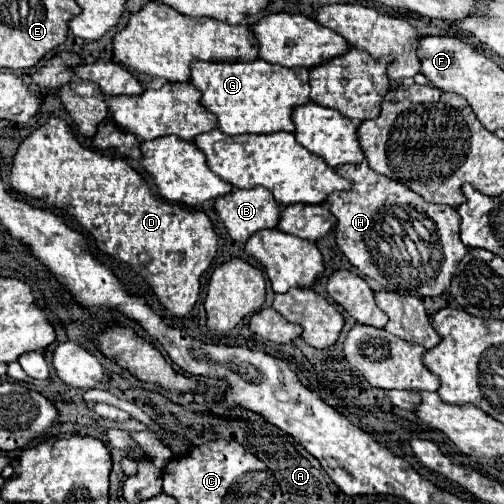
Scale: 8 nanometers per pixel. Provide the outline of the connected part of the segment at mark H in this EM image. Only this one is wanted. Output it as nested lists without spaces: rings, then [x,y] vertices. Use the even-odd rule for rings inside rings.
[[[366,162],[362,164],[342,164],[336,168],[336,172],[342,178],[348,178],[352,182],[352,188],[346,192],[334,192],[326,200],[328,210],[336,216],[336,244],[344,252],[344,256],[350,260],[352,266],[356,266],[364,276],[374,278],[380,282],[386,290],[392,292],[412,292],[422,296],[438,296],[442,294],[448,284],[450,276],[454,274],[454,264],[466,254],[466,246],[460,240],[458,230],[458,212],[452,206],[442,204],[430,204],[404,184],[390,180],[386,176],[376,174]],[[402,224],[414,224],[414,232],[422,238],[422,248],[426,256],[406,256],[396,248],[396,244],[388,242],[388,236],[398,236],[400,240],[410,232],[410,228],[402,228]],[[438,244],[438,256],[430,254]],[[434,262],[432,270],[422,270],[424,266],[430,266]]]

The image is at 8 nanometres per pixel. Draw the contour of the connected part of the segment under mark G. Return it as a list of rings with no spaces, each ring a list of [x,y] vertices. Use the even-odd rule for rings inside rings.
[[[262,58],[252,62],[202,62],[194,60],[190,64],[190,84],[194,84],[202,92],[202,108],[216,114],[218,130],[224,134],[270,134],[270,132],[294,132],[294,124],[290,120],[290,112],[294,106],[310,102],[310,84],[308,84],[308,68],[286,68],[278,64],[268,64]]]

